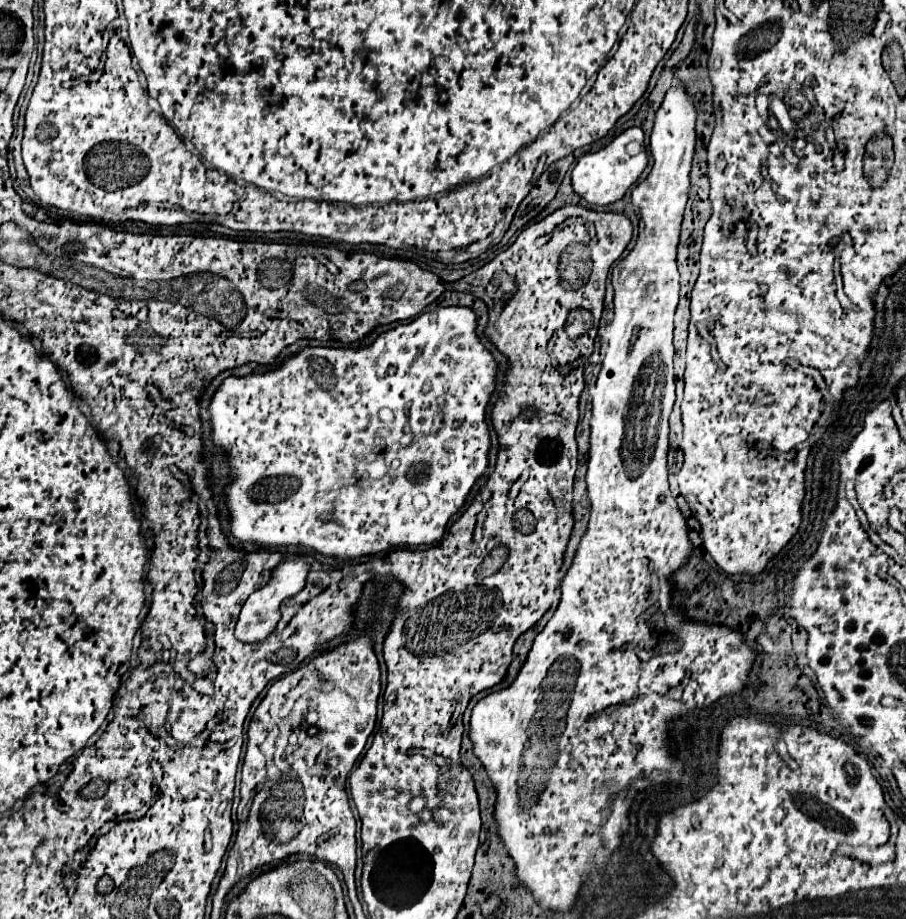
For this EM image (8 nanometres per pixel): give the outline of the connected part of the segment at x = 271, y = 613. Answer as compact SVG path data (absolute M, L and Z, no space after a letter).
M293 559L293 561L283 561L279 567L273 569L273 577L271 581L255 591L243 605L241 609L241 615L239 615L239 621L237 621L237 627L235 627L235 637L243 643L259 643L263 639L267 639L267 635L273 633L273 629L277 627L279 619L281 619L281 611L279 611L279 605L285 597L291 597L295 593L299 593L303 587L305 587L305 577L307 577L307 563L301 561L301 559Z

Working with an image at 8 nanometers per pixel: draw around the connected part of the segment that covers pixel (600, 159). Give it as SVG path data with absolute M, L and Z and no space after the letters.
M631 127L601 151L583 155L571 173L571 185L573 191L579 197L583 197L589 205L609 205L625 195L625 191L643 173L645 165L647 165L647 153L643 147L643 131L639 127Z

